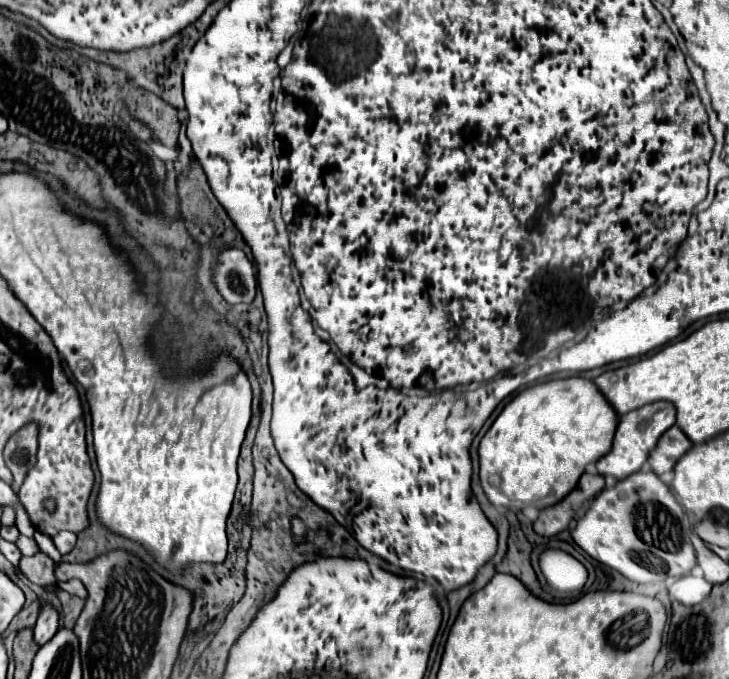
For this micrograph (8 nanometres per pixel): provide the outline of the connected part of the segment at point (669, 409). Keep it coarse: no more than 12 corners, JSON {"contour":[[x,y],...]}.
{"contour":[[670,402],[620,418],[612,450],[596,462],[624,480],[648,460],[676,422]]}

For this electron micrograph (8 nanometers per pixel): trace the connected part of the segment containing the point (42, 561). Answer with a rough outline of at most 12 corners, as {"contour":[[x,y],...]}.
{"contour":[[22,556],[18,568],[36,586],[56,584],[54,562]]}

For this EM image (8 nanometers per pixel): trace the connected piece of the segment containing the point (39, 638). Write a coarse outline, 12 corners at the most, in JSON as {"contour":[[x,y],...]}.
{"contour":[[40,610],[34,640],[44,646],[58,632],[58,612]]}

